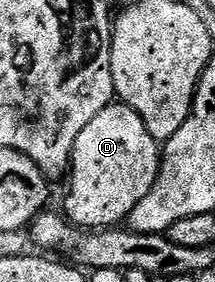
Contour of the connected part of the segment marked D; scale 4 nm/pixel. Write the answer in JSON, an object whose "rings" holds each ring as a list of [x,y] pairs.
{"rings":[[[113,101],[109,107],[102,109],[82,133],[78,133],[78,141],[74,141],[72,150],[72,165],[70,168],[70,180],[68,196],[64,199],[63,214],[69,223],[85,229],[112,229],[123,224],[128,215],[150,193],[154,181],[160,172],[161,144],[154,138],[144,124],[144,118],[134,109],[130,109],[124,103]]]}

